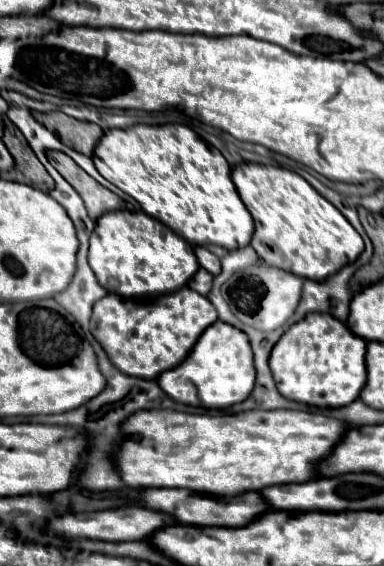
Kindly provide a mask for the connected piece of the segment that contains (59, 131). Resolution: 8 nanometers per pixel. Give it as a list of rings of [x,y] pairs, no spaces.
[[[32,111],[32,117],[36,117],[36,121],[40,121],[48,131],[56,133],[56,137],[60,137],[60,141],[64,145],[68,145],[88,157],[92,157],[94,145],[102,137],[102,129],[96,123],[72,119],[72,117],[64,115],[62,111],[52,111],[52,113]]]

